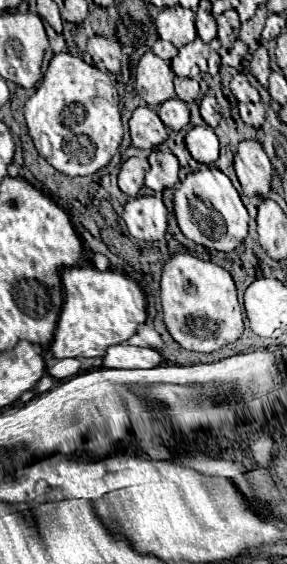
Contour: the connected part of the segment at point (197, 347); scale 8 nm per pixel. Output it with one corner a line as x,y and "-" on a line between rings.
175,254
163,266
161,276
163,320
171,338
185,350
211,354
233,344
243,334
243,312
237,300
237,288
231,274
191,254

